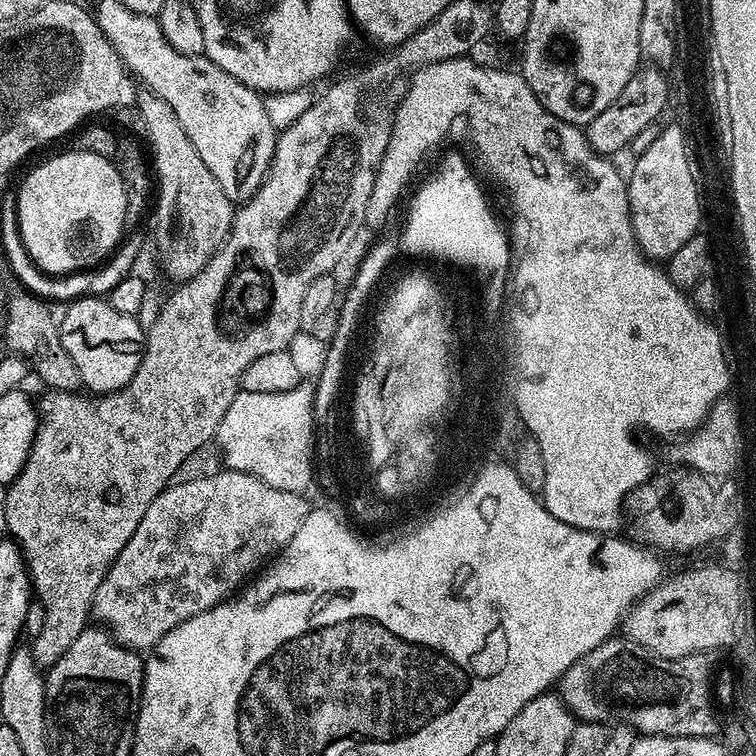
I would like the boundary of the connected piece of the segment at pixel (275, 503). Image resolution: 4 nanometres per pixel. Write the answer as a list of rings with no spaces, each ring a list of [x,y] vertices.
[[[223,471],[216,472],[213,476],[200,476],[197,480],[184,480],[181,484],[176,484],[177,482],[169,483],[164,492],[158,494],[158,498],[154,498],[154,502],[150,502],[150,506],[146,506],[146,512],[142,514],[142,520],[138,522],[138,528],[130,534],[126,546],[122,546],[118,558],[109,566],[108,572],[104,576],[104,581],[100,583],[92,599],[90,616],[97,625],[103,626],[108,635],[116,643],[121,644],[122,647],[133,650],[141,650],[140,648],[155,649],[157,642],[166,634],[170,634],[170,630],[174,630],[174,626],[178,626],[198,614],[208,612],[216,604],[221,604],[222,601],[229,599],[265,561],[275,557],[277,553],[288,545],[290,538],[294,538],[298,526],[302,526],[302,522],[308,517],[310,505],[303,500],[305,497],[301,493],[278,490],[274,486],[270,486],[245,472]]]

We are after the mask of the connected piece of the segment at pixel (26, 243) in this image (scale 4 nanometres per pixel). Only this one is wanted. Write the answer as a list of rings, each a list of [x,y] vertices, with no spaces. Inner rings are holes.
[[[71,150],[72,152],[60,152],[57,156],[52,156],[49,160],[44,160],[24,181],[20,184],[20,193],[14,196],[14,224],[18,229],[18,240],[22,245],[27,257],[32,263],[36,264],[41,271],[49,273],[54,277],[66,276],[69,273],[78,272],[103,261],[120,244],[122,233],[126,228],[126,186],[122,182],[122,174],[102,154],[93,152],[82,152]]]

